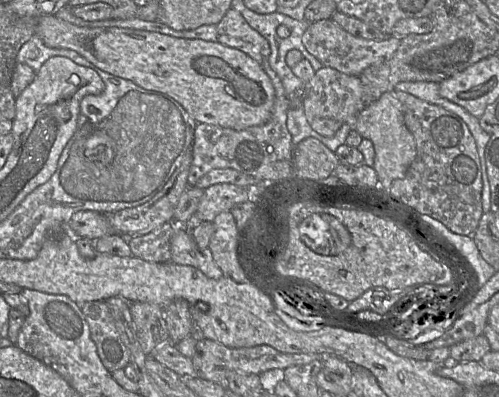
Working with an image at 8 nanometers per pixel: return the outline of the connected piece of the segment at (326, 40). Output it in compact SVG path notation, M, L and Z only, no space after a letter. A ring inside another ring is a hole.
M325 19L308 24L302 43L322 66L347 75L359 76L367 67L390 58L397 50L400 39L397 35L388 35L384 40L363 39L350 34L331 19Z

